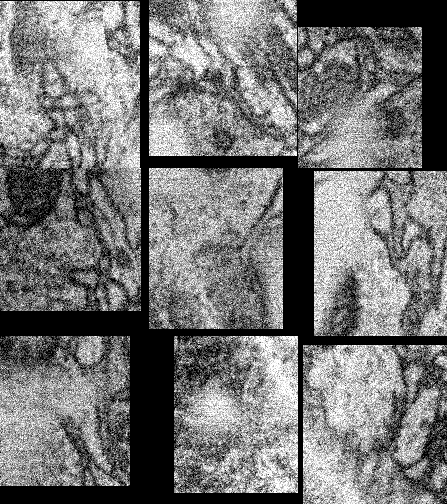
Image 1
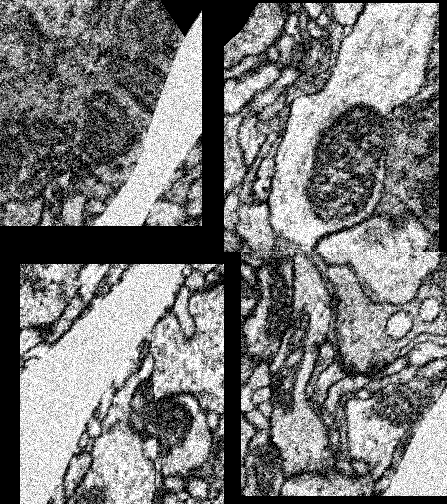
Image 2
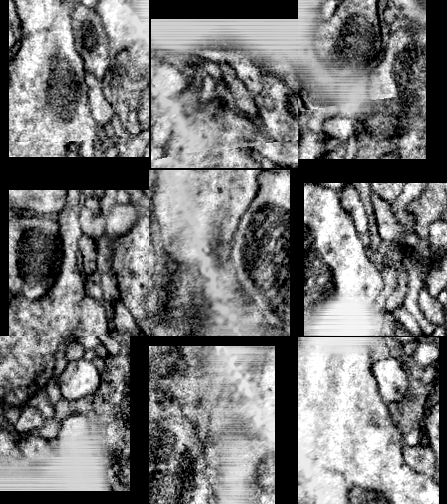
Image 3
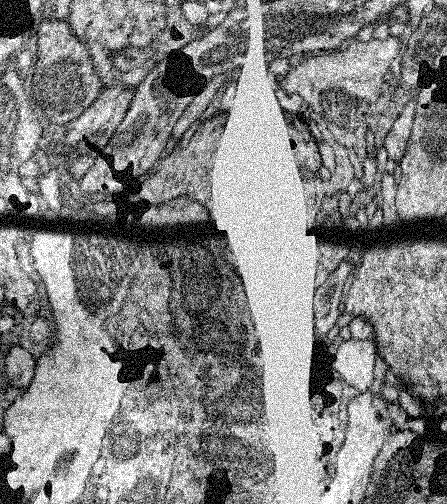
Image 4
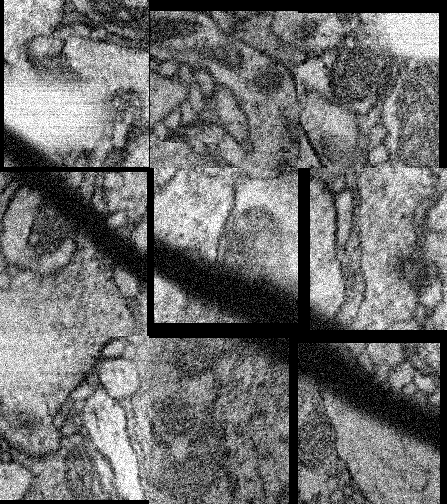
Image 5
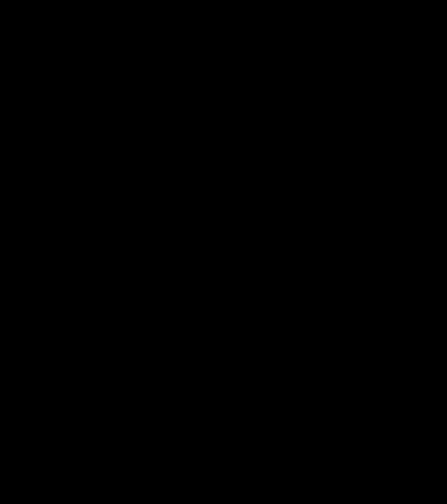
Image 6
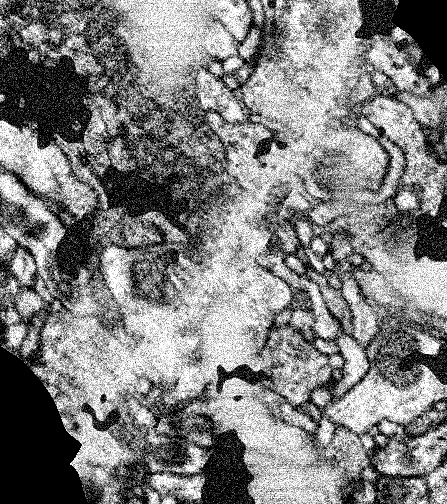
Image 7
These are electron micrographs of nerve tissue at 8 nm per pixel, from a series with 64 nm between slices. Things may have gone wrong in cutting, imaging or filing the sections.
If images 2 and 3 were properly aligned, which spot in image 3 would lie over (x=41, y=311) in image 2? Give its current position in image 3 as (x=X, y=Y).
(x=128, y=241)

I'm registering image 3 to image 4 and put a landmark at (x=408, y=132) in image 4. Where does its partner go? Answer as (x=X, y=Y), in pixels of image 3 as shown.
(x=93, y=109)

